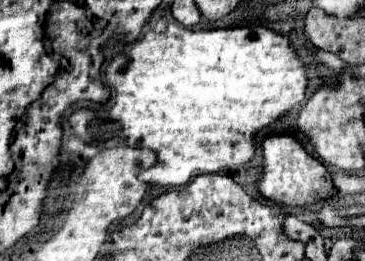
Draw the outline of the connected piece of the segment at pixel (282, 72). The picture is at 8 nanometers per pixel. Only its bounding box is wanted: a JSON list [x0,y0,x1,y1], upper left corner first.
[70,23,308,187]

